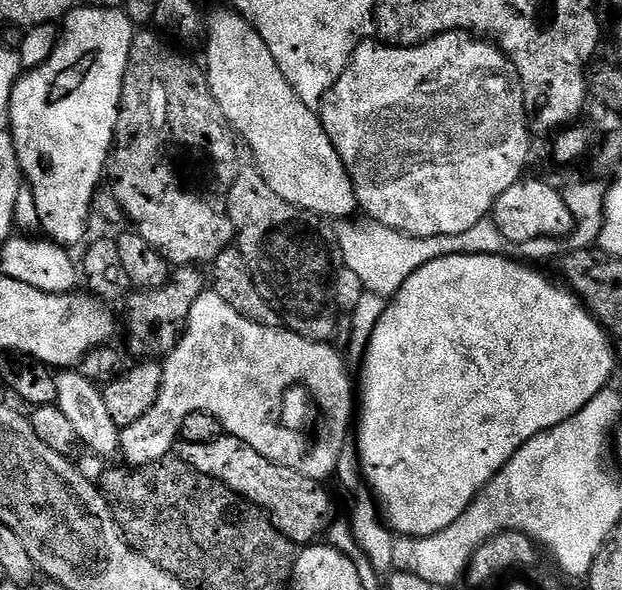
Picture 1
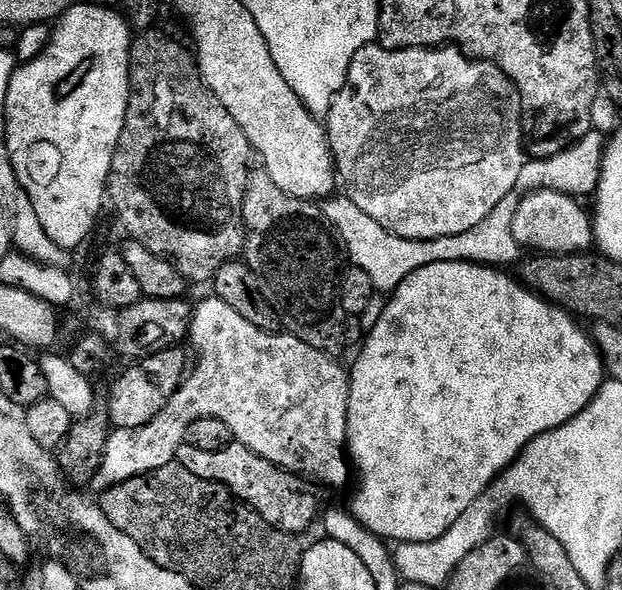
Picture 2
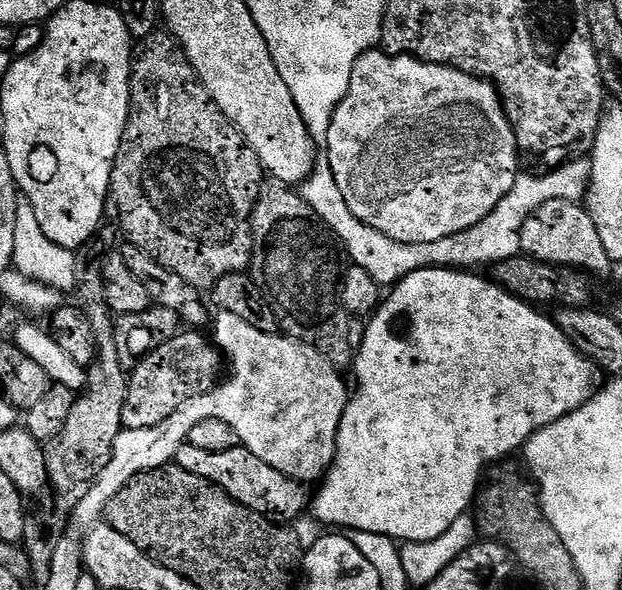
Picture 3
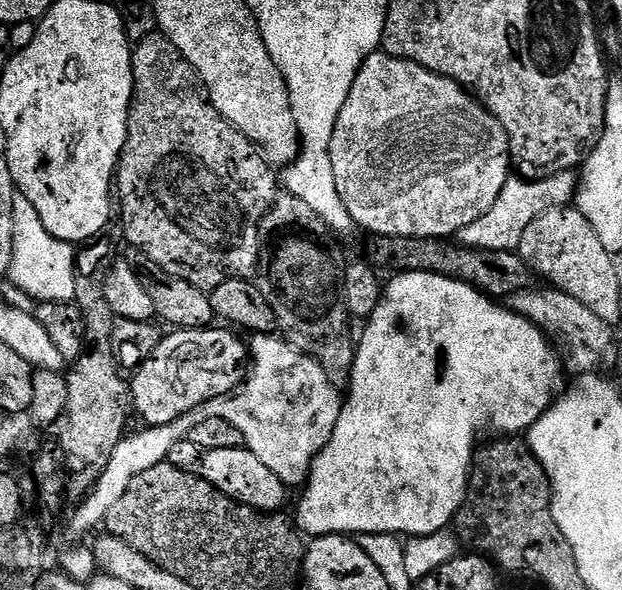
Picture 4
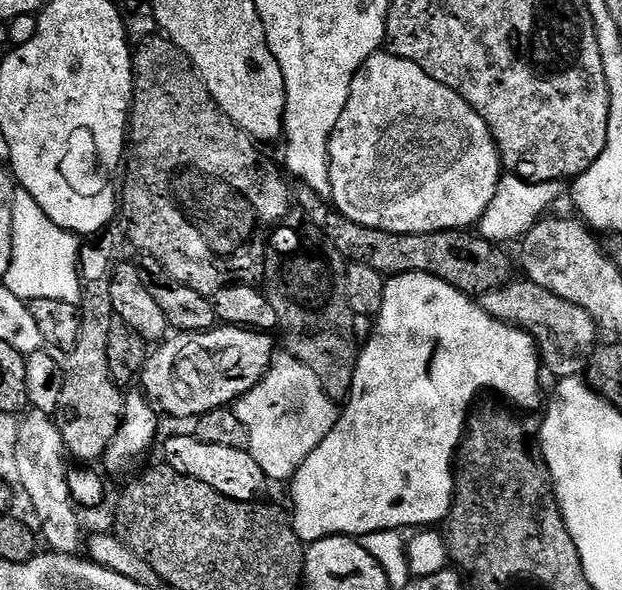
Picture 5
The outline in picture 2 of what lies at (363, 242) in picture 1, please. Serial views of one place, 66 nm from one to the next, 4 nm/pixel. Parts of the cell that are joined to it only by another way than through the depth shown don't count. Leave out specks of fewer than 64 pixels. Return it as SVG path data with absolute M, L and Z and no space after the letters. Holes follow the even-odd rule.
M336 194L325 199L322 204L322 216L330 225L331 231L338 237L343 251L353 265L366 270L370 282L374 282L377 293L391 294L396 287L410 274L422 270L438 262L466 262L467 264L486 264L489 266L519 265L522 259L522 249L518 238L514 238L514 216L520 205L521 197L513 194L502 198L498 206L474 230L466 230L466 234L450 234L446 238L433 240L407 240L390 230L386 226L378 226L370 214L362 214L358 206L349 200L347 195Z

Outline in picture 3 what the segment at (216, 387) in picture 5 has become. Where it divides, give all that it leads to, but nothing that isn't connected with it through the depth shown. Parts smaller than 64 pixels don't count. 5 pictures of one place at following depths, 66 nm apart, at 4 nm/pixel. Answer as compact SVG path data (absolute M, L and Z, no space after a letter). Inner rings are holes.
M184 330L170 342L158 346L150 355L143 357L136 369L128 376L128 393L122 406L122 424L130 430L146 430L146 426L158 426L182 402L197 395L209 383L208 379L219 370L222 356L215 343L196 330Z

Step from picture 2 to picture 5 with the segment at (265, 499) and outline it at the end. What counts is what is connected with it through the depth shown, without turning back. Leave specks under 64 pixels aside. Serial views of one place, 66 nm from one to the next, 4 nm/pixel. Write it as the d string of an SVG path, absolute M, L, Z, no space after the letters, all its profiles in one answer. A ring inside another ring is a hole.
M195 434L170 437L164 444L162 460L178 474L198 478L198 482L206 482L206 486L231 500L255 501L263 497L260 495L264 492L264 484L269 483L268 475L262 466L258 466L251 452L234 450L234 446L210 446L210 442L202 442Z

